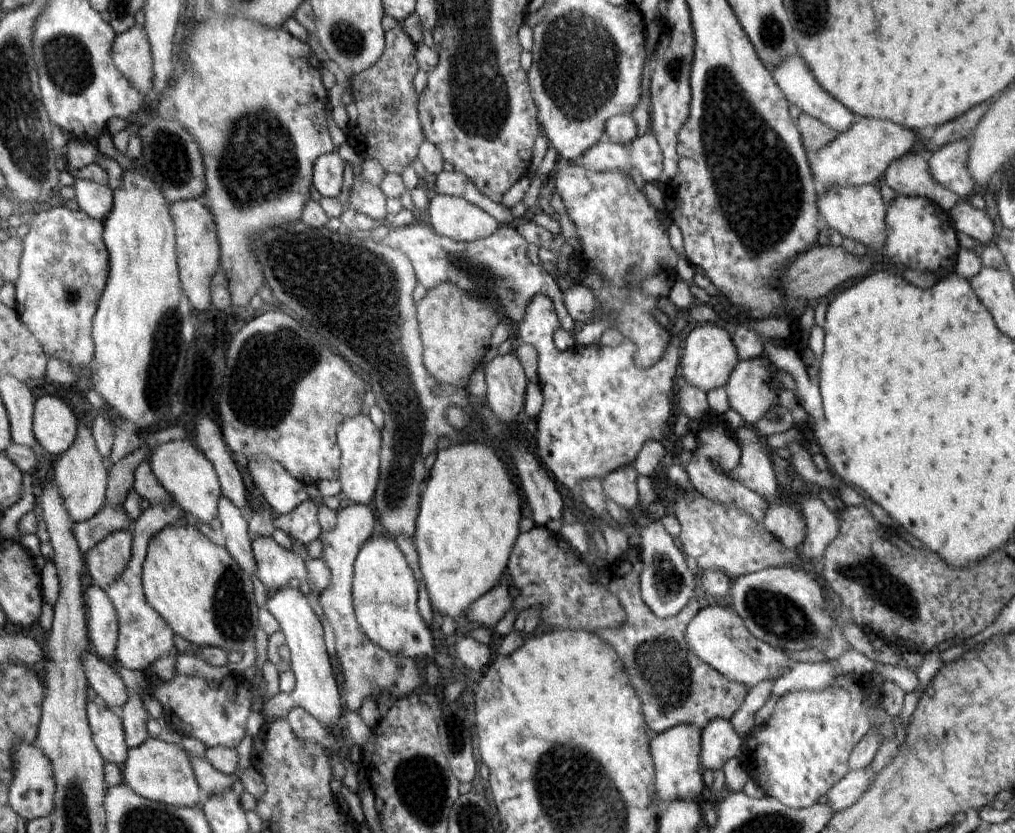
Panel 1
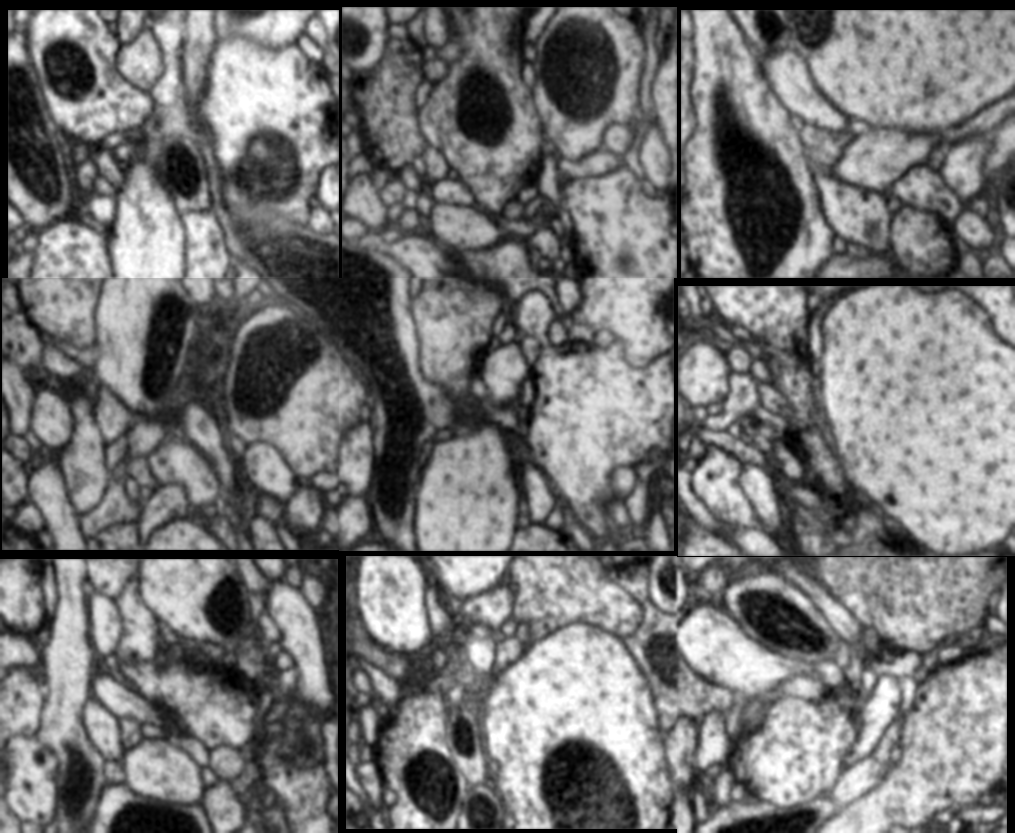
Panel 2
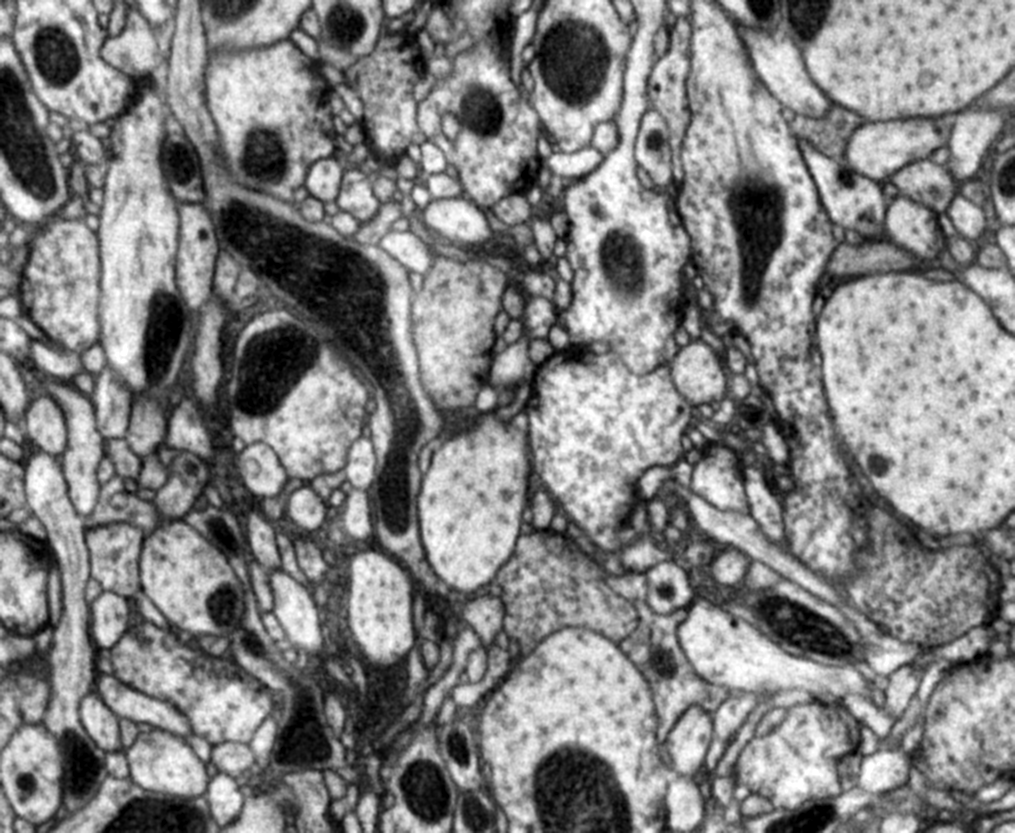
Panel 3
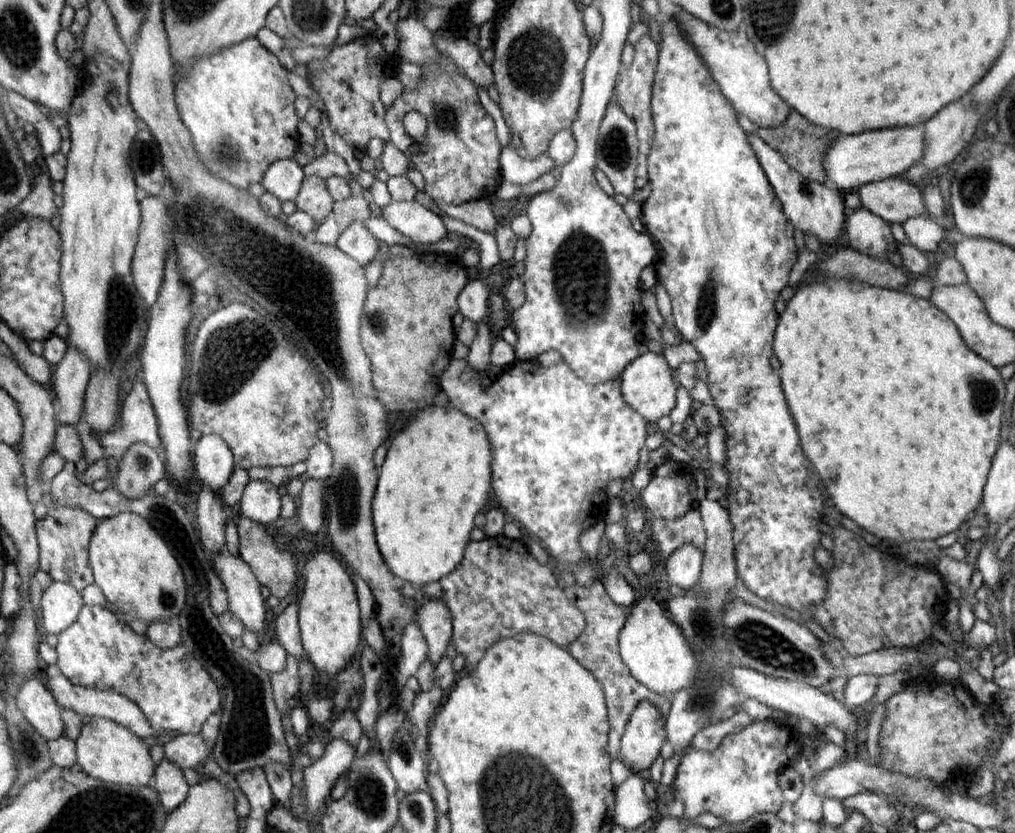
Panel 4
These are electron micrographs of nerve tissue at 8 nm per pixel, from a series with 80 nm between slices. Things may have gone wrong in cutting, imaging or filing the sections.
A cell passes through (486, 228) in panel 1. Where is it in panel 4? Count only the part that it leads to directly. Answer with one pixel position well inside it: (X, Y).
(413, 220)

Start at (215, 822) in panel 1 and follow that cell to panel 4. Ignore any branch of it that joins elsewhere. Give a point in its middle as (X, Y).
(169, 782)

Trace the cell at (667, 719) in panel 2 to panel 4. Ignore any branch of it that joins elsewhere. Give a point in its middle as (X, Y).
(597, 649)

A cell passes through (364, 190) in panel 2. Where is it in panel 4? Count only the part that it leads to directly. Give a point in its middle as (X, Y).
(315, 199)

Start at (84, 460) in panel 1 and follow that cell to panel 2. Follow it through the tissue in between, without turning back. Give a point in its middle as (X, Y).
(84, 461)

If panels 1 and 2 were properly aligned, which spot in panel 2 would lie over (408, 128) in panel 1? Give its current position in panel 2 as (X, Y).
(411, 134)

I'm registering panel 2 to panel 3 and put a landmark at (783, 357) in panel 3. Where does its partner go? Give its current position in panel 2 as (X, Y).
(783, 365)

